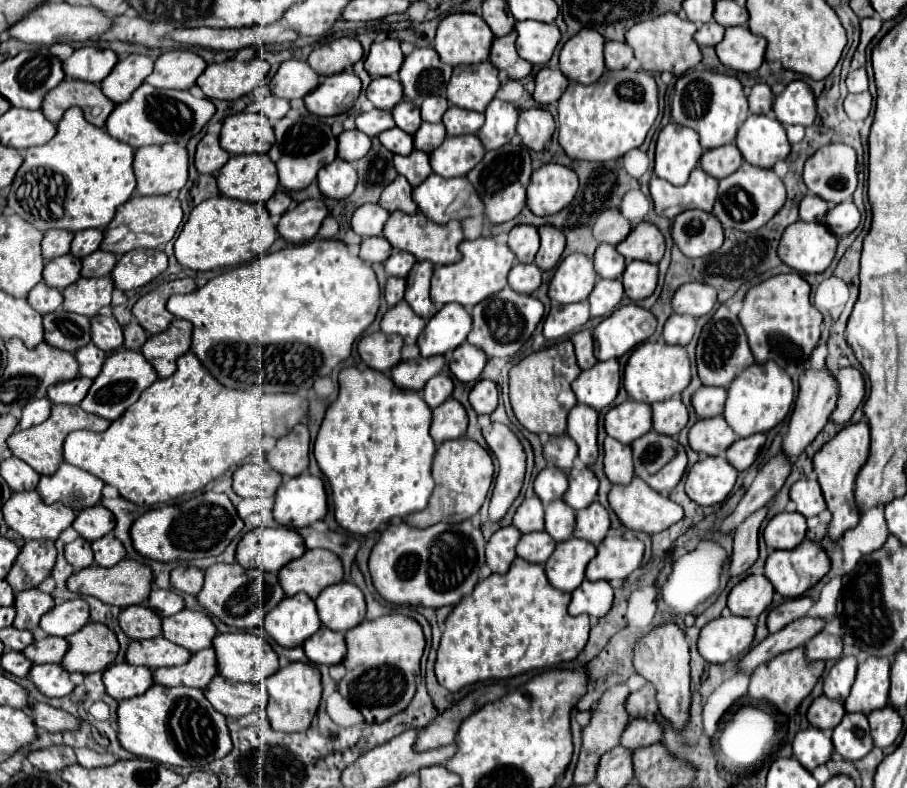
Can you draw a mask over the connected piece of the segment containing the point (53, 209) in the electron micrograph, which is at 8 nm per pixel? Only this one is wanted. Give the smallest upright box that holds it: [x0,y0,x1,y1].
[8,107,136,233]

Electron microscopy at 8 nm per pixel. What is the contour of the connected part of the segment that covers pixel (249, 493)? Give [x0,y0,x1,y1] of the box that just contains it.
[234,463,282,497]

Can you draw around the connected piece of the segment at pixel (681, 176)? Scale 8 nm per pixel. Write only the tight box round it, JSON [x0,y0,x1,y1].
[654,123,702,185]

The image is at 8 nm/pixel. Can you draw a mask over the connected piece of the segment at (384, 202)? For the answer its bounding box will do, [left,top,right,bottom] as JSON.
[378,175,418,215]

